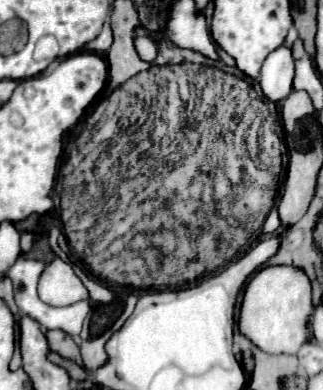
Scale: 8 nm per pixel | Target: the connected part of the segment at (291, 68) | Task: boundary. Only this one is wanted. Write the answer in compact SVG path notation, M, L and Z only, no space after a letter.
M281 44L263 62L259 80L263 94L273 102L287 98L293 88L291 86L293 76L295 76L295 60L291 48L287 44Z

